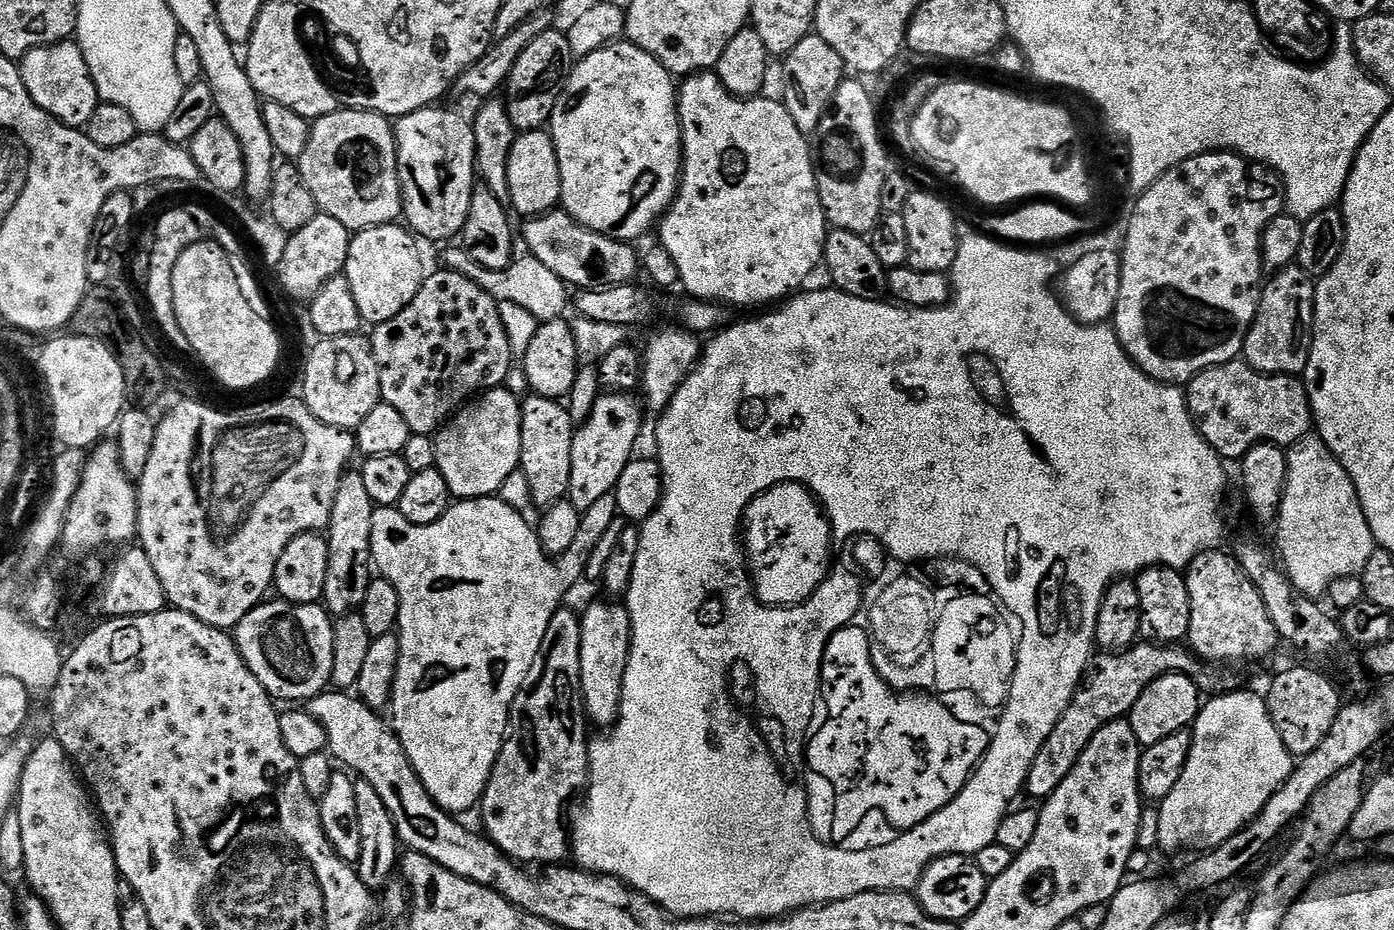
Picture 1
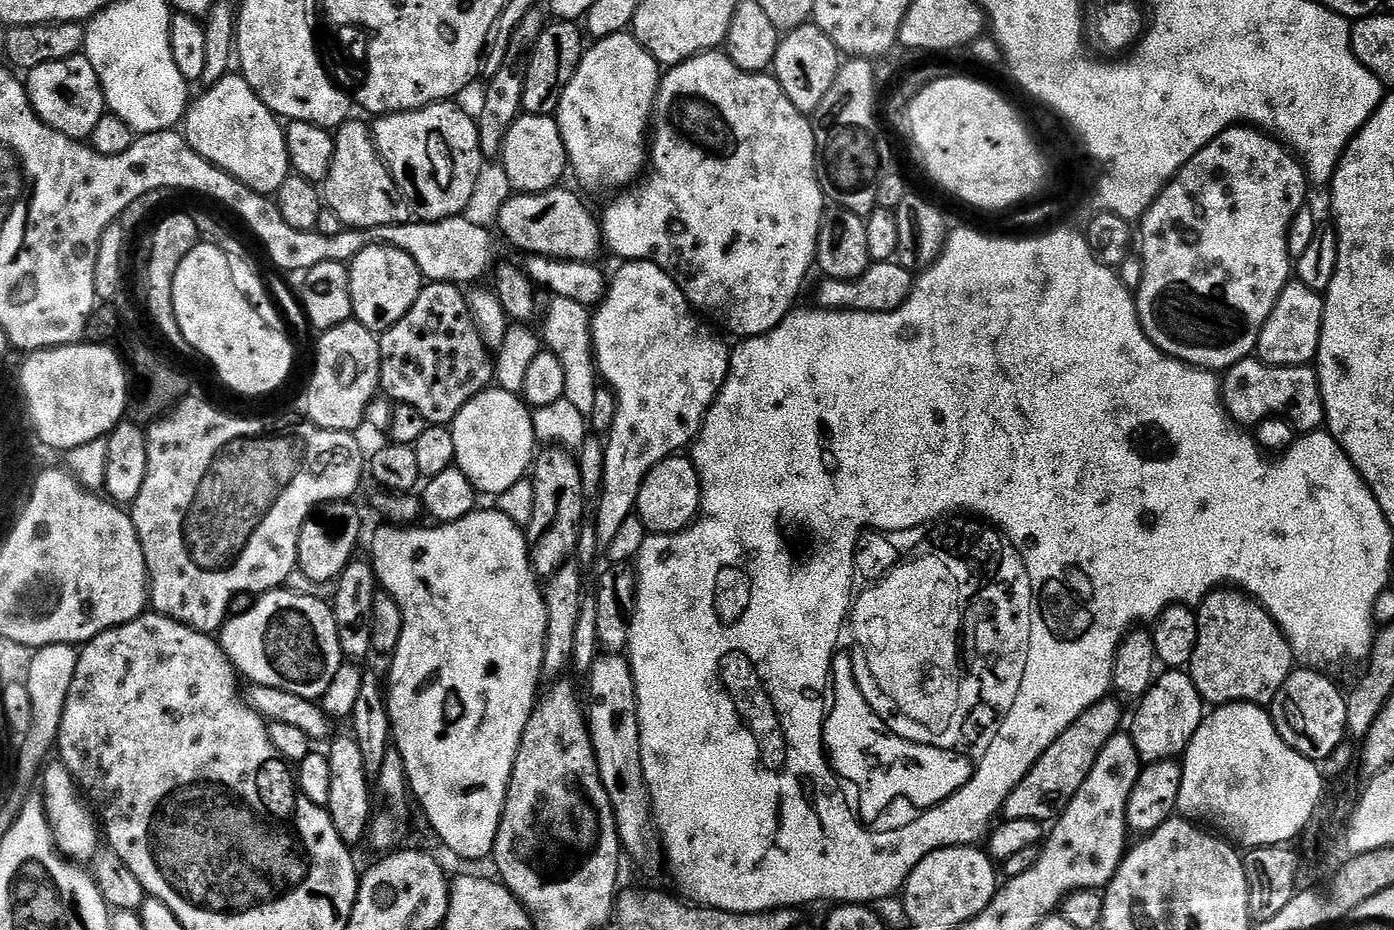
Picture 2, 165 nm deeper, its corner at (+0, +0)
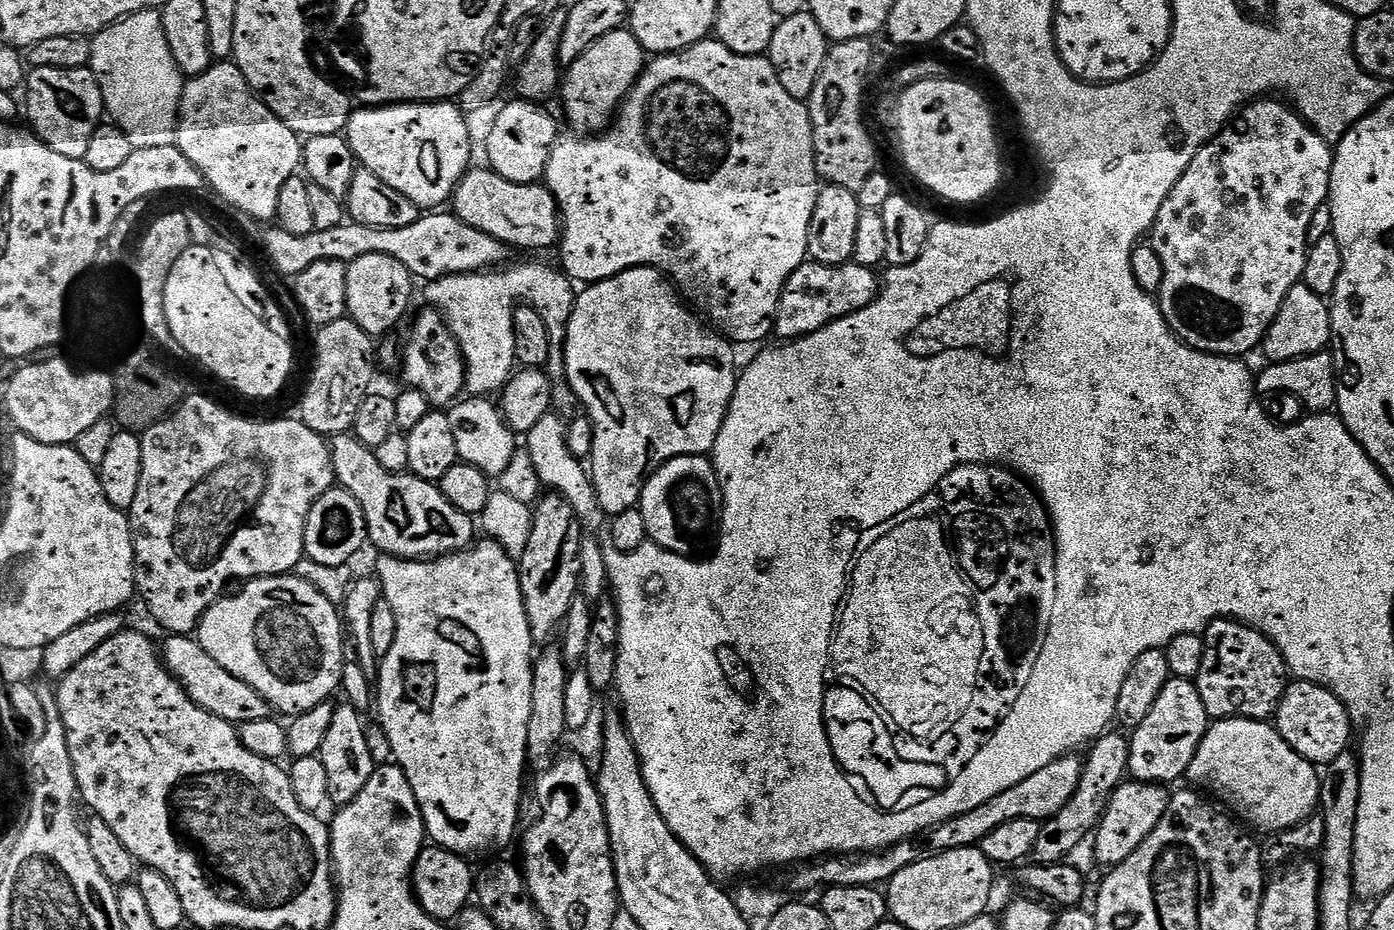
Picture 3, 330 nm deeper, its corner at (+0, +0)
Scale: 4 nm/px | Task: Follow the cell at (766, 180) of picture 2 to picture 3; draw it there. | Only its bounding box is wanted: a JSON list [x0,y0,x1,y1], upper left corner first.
[543,38,822,345]

